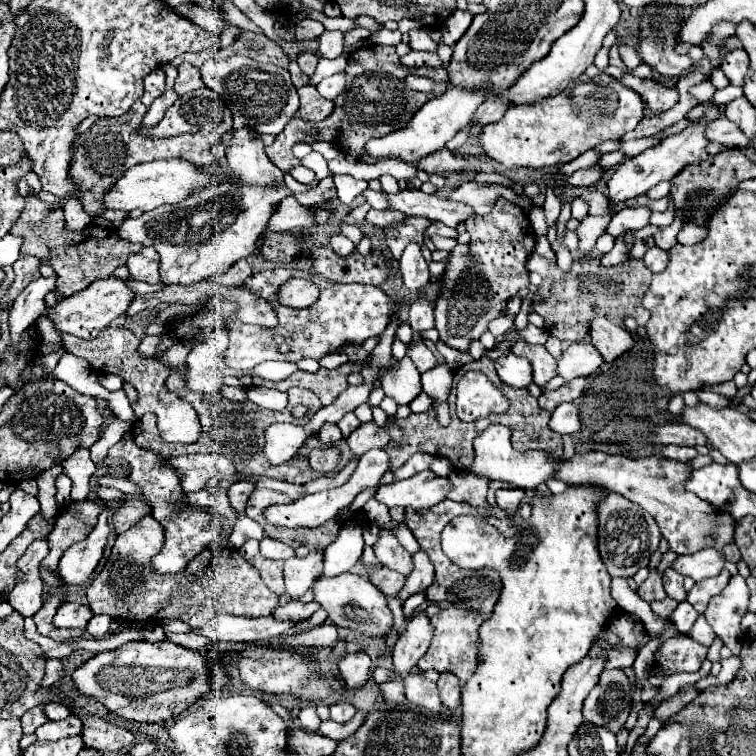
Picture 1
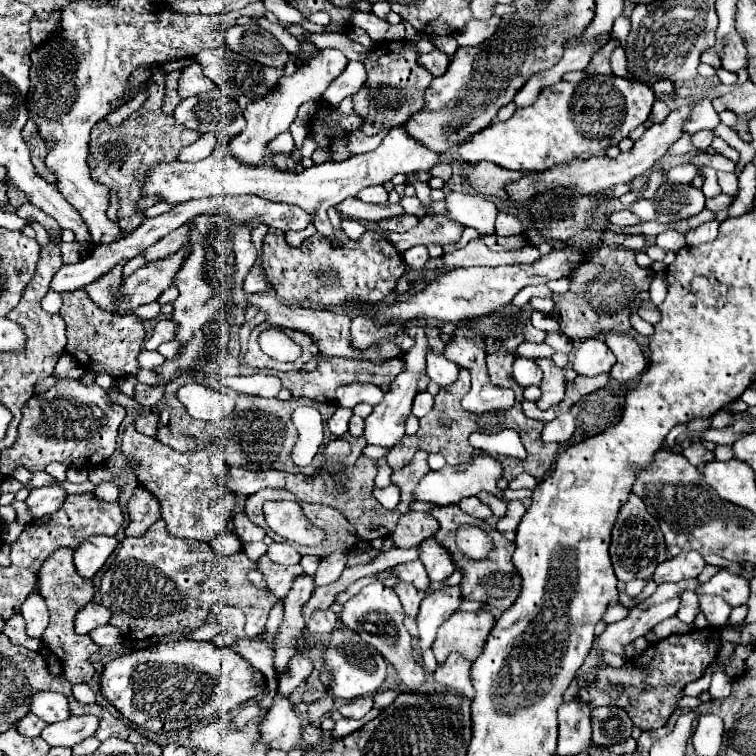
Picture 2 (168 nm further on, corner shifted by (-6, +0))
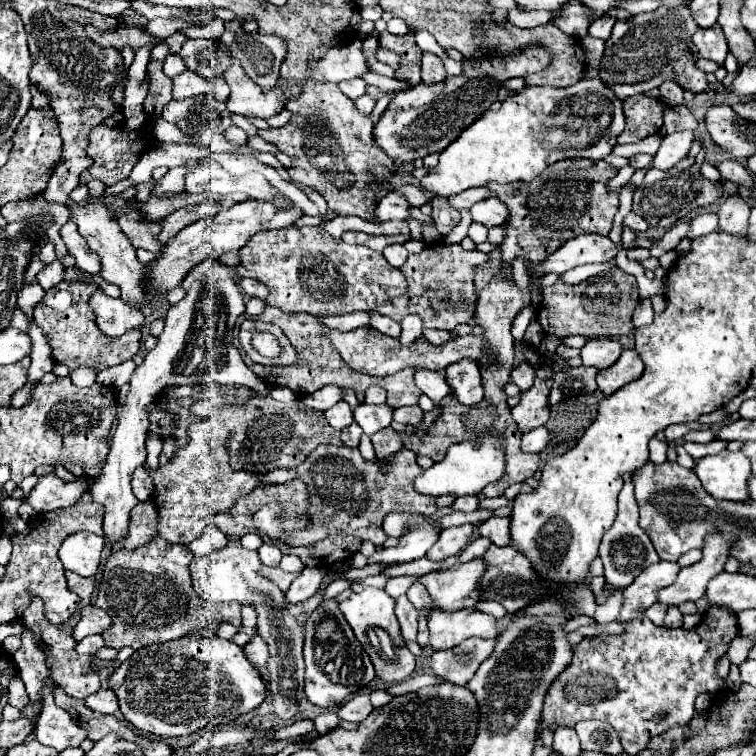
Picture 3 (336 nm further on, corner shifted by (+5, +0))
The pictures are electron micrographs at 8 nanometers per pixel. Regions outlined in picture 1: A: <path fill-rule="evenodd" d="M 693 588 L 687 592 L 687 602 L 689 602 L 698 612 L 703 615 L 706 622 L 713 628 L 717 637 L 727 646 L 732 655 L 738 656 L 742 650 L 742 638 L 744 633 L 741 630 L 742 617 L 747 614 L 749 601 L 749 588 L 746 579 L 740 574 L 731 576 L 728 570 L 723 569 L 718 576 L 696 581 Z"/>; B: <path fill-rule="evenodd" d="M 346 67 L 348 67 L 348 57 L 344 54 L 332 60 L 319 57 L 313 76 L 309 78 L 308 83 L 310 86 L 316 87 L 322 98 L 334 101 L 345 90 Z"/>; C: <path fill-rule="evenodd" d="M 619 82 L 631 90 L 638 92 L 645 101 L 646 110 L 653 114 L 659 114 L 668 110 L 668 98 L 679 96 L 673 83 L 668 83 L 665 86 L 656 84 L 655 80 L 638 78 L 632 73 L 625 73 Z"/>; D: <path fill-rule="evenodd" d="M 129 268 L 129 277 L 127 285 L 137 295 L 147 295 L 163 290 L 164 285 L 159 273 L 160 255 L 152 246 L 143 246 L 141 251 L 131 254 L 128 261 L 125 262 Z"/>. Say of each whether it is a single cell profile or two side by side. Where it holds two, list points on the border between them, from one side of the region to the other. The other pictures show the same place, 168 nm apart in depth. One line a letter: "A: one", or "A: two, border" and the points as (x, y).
A: two, border (731, 576), (723, 589), (707, 603), (703, 615)
B: two, border (344, 72), (340, 71), (328, 75), (316, 86)
C: one
D: two, border (131, 279), (147, 283), (161, 281)

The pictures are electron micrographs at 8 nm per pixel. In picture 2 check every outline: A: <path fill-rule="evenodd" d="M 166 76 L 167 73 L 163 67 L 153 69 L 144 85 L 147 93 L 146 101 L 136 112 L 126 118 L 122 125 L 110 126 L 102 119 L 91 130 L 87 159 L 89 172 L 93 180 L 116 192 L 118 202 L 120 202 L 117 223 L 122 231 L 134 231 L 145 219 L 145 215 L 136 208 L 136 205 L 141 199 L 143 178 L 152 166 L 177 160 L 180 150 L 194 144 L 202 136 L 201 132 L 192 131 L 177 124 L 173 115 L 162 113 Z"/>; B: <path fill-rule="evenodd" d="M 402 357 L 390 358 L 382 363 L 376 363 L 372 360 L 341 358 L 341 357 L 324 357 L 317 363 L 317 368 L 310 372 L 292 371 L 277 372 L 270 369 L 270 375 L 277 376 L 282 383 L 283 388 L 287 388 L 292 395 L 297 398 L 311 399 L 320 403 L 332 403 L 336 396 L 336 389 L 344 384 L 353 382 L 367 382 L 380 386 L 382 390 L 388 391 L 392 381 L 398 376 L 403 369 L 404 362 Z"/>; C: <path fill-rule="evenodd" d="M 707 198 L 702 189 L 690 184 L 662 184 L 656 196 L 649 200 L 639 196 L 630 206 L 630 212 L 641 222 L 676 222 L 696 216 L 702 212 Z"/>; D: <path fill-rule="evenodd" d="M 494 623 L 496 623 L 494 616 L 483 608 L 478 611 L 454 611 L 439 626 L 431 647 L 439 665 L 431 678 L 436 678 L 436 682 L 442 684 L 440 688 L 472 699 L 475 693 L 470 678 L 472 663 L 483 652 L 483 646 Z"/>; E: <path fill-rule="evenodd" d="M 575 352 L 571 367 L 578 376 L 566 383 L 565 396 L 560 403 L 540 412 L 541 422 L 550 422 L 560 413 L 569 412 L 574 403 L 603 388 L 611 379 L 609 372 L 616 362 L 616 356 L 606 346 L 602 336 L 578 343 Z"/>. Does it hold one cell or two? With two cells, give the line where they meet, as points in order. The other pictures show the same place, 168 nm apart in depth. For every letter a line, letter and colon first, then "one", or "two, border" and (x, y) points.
A: one
B: one
C: one
D: two, border (471, 663), (460, 653), (453, 652), (439, 665)
E: two, border (608, 373), (603, 372), (592, 376), (578, 375)

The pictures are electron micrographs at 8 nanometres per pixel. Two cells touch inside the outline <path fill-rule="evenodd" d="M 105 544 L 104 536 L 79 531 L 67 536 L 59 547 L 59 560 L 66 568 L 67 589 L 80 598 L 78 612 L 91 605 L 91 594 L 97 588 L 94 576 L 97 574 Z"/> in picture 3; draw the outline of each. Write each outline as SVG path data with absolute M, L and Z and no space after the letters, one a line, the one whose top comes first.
M79 531L67 536L59 547L58 555L66 571L81 577L94 577L97 574L101 552L106 540L104 536L87 531Z
M66 571L67 589L77 594L80 598L78 612L91 605L91 594L93 594L94 589L97 588L95 581L95 577L81 577L74 572Z

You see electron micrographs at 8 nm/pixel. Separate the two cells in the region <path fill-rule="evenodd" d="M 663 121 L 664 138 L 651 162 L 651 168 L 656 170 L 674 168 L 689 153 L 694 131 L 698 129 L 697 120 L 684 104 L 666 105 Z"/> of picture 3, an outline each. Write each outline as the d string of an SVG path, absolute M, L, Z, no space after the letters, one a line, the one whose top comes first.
M684 104L675 107L666 105L663 121L662 131L664 135L670 135L682 130L695 131L698 129L697 120Z
M682 130L670 135L664 135L659 150L653 156L651 168L656 170L670 170L689 153L694 131Z

